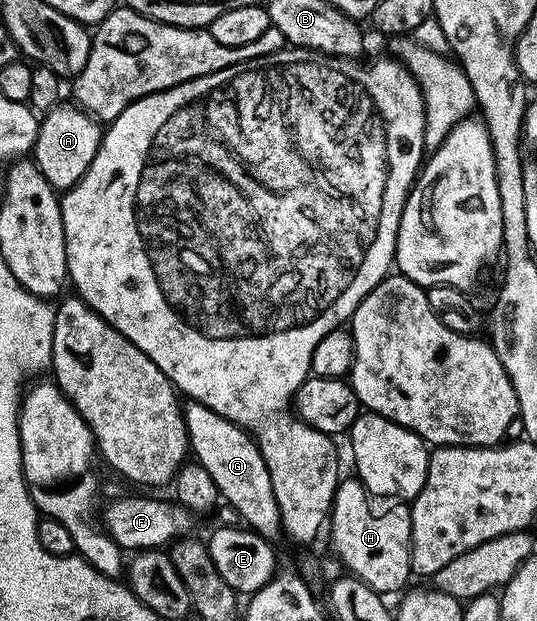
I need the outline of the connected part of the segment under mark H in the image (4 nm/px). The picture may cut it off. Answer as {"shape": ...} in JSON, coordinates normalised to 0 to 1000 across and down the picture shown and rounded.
{"shape":[[[665,771],[633,773],[624,792],[624,808],[616,812],[615,852],[616,871],[646,915],[641,918],[652,928],[667,929],[715,958],[741,957],[752,947],[749,942],[758,934],[767,934],[765,823],[749,805],[696,807],[683,786]]]}

